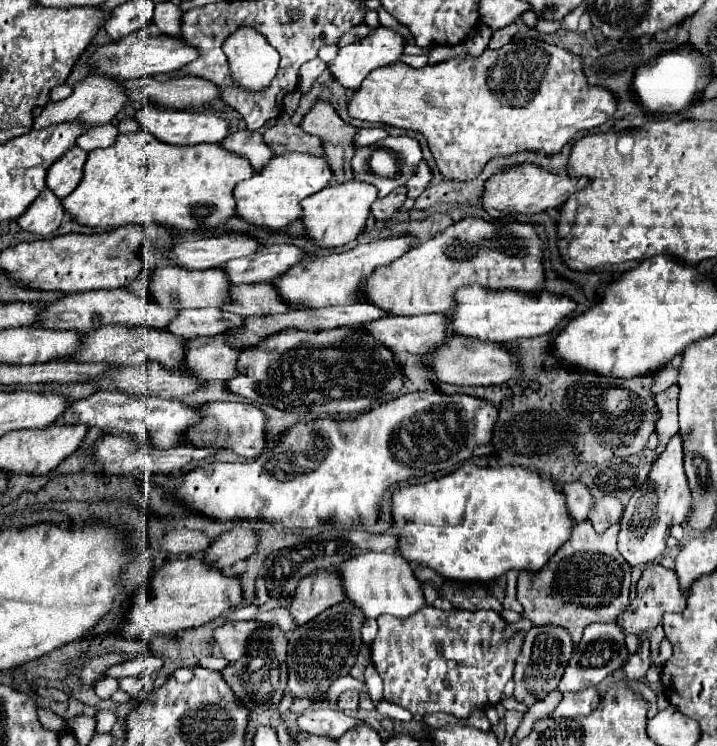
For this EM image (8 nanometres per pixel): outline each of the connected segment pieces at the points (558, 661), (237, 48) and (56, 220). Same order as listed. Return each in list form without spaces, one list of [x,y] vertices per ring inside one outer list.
[[[546,624],[546,626],[534,626],[524,634],[524,648],[516,658],[516,668],[514,668],[514,698],[524,702],[526,706],[536,704],[542,700],[548,692],[556,690],[562,670],[566,668],[566,662],[572,658],[574,644],[566,628]]]
[[[238,28],[224,42],[224,52],[232,78],[246,90],[264,90],[276,76],[276,50],[254,28]]]
[[[46,188],[28,206],[28,210],[18,218],[18,224],[20,224],[20,228],[24,228],[32,234],[48,236],[60,226],[62,218],[64,218],[64,208],[62,208],[60,198],[56,198],[54,192]]]

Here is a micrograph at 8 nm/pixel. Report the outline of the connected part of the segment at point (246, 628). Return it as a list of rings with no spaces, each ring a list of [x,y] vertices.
[[[248,620],[248,622],[226,622],[226,624],[218,626],[214,630],[214,642],[218,646],[218,652],[230,662],[242,658],[244,644],[248,642],[250,634],[258,628],[258,624],[260,622]]]

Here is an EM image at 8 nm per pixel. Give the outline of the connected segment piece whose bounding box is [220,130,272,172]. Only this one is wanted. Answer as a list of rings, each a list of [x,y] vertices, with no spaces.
[[[238,130],[234,134],[228,134],[222,142],[222,148],[246,158],[250,162],[250,166],[254,168],[254,172],[262,170],[268,162],[268,158],[272,158],[272,150],[262,142],[262,134],[260,132],[250,132],[250,130]]]

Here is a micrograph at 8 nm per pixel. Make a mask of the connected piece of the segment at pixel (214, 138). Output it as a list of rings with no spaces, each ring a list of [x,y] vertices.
[[[144,106],[136,114],[138,124],[158,140],[174,146],[194,146],[202,142],[218,144],[228,134],[228,122],[218,116],[166,110],[162,106]]]

